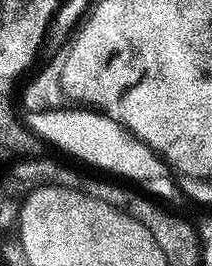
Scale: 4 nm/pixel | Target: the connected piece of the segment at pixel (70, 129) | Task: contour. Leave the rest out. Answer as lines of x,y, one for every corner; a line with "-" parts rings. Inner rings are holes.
62,106
45,112
25,112
24,122
40,139
65,153
114,177
135,182
159,184
166,180
169,168
165,161
146,144
130,135
106,114
89,108

